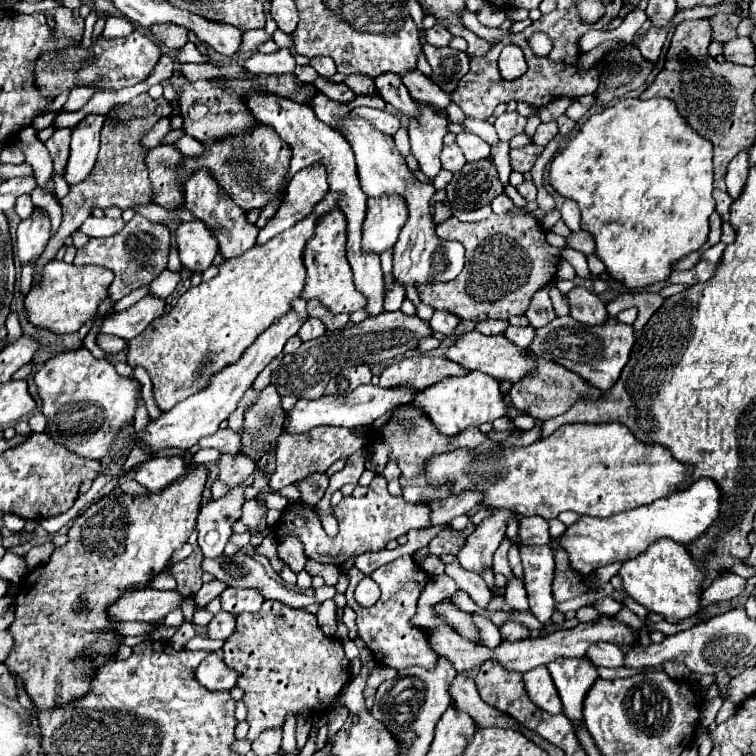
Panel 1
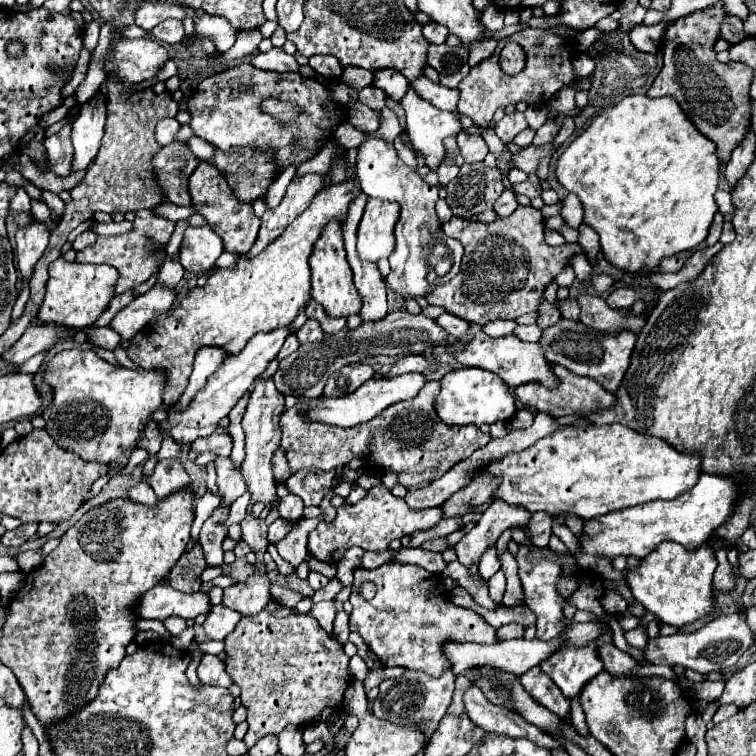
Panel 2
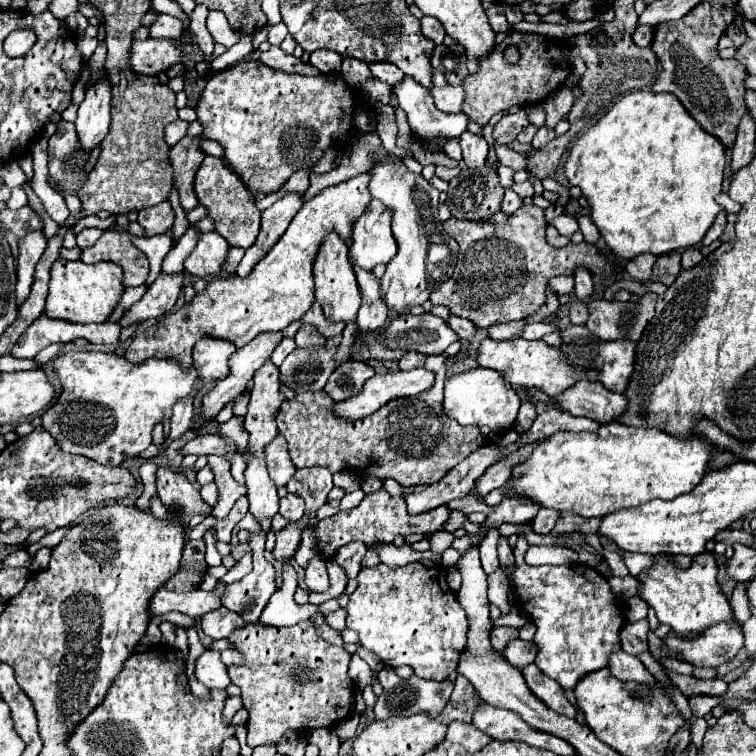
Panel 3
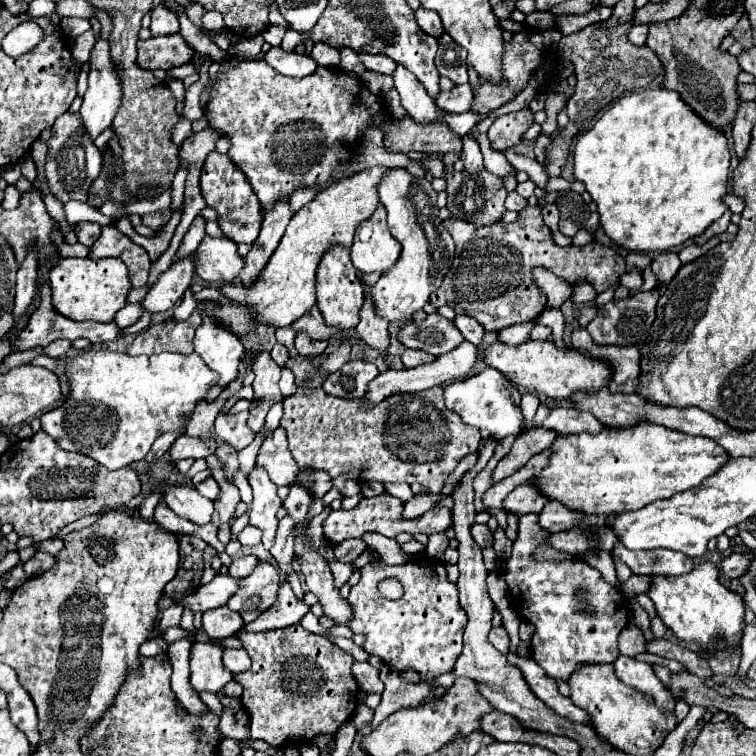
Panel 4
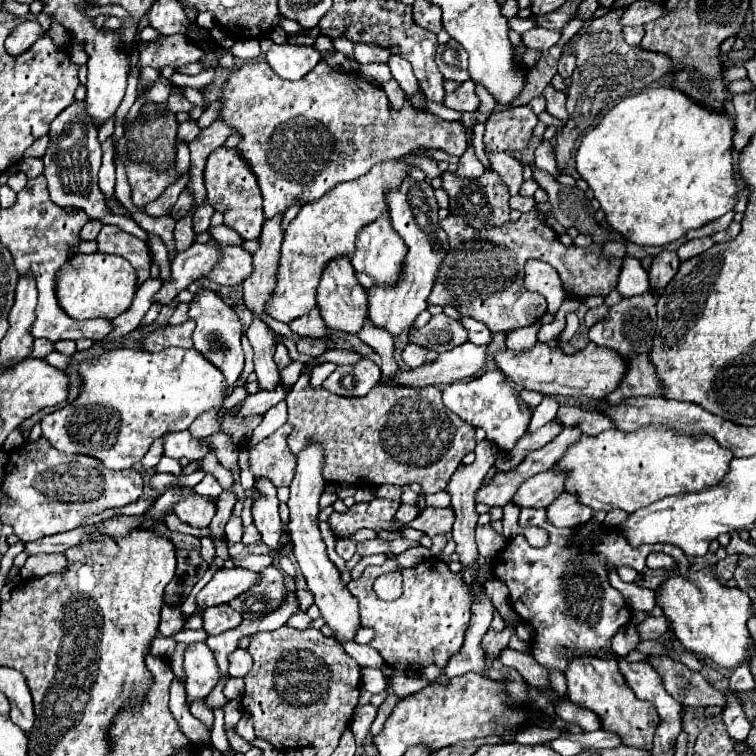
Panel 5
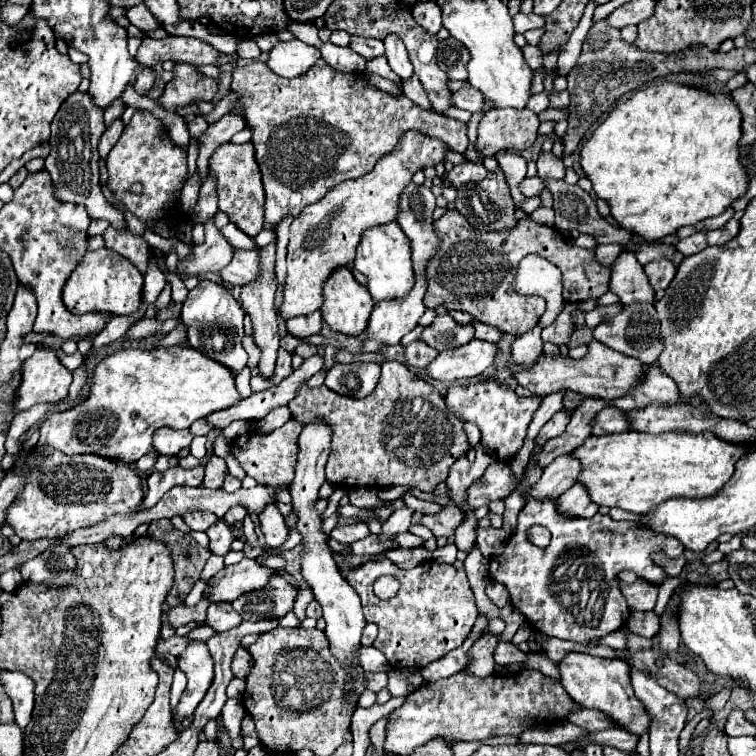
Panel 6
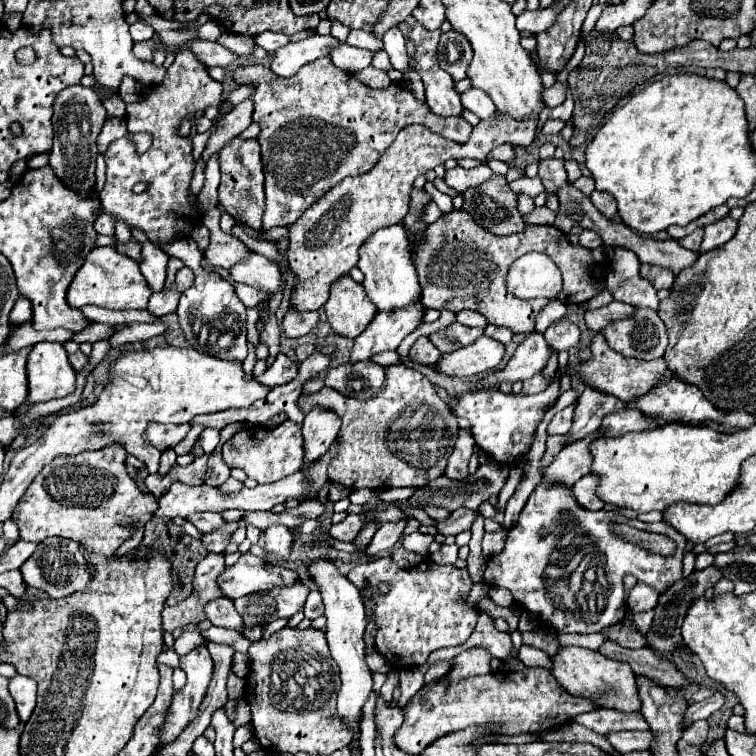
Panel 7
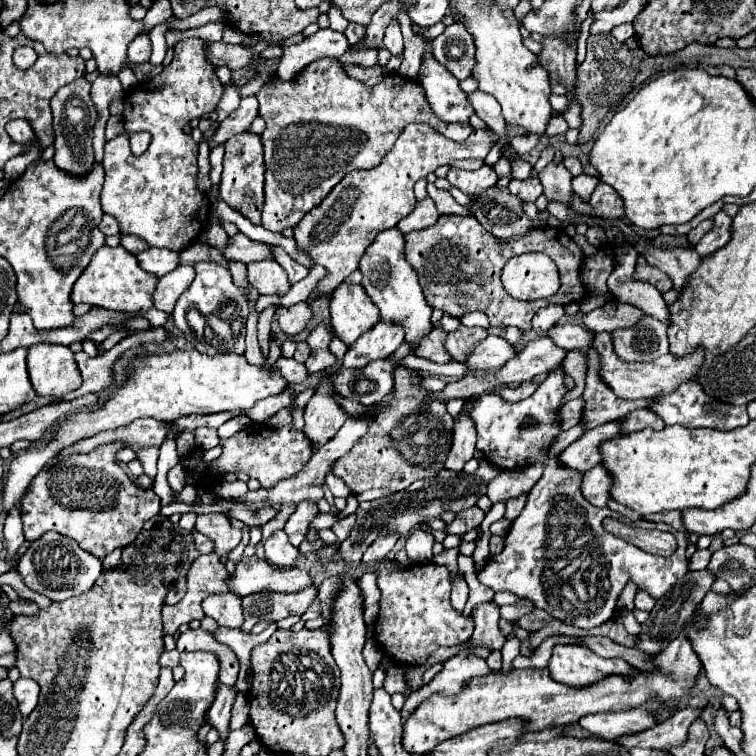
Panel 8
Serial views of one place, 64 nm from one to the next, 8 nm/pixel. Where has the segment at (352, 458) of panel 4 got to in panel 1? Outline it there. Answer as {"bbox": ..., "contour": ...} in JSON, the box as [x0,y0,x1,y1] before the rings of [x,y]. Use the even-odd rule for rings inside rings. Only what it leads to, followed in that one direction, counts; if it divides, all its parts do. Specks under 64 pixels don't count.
{"bbox":[270,404,486,490],"contour":[[[412,404],[404,406],[402,410],[396,412],[396,416],[386,424],[384,430],[380,432],[366,432],[366,434],[380,434],[382,440],[390,446],[390,460],[396,460],[400,470],[402,470],[402,478],[410,480],[414,476],[424,474],[424,462],[432,456],[432,454],[442,454],[442,452],[452,452],[460,446],[470,446],[476,448],[486,440],[486,434],[482,434],[478,428],[468,428],[464,430],[460,436],[452,436],[452,438],[444,438],[442,434],[436,434],[436,428],[432,426],[432,422],[428,422],[428,418],[424,418],[424,414],[420,414],[420,410],[412,408]],[[320,426],[316,430],[310,430],[308,434],[282,434],[276,444],[278,444],[276,468],[270,476],[270,486],[274,490],[280,490],[298,480],[308,478],[314,472],[324,474],[338,458],[350,458],[356,450],[366,448],[368,442],[362,436],[354,436],[350,430],[334,428],[334,426]]]}

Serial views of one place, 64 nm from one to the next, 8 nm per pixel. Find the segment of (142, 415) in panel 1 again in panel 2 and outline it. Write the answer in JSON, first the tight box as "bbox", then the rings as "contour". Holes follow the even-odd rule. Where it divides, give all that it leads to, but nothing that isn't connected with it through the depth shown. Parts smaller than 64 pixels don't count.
{"bbox":[138,421,163,455],"contour":[[[155,421],[146,424],[144,434],[139,440],[138,447],[145,449],[150,455],[155,455],[161,447],[163,437],[160,432],[160,426]]]}

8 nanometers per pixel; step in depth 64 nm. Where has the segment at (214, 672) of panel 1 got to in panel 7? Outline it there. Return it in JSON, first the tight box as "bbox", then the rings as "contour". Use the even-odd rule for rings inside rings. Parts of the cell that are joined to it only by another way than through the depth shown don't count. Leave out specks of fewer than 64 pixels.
{"bbox":[160,646,212,748],"contour":[[[196,646],[192,652],[180,656],[180,668],[186,672],[188,682],[186,686],[174,694],[172,704],[166,714],[164,734],[160,734],[160,748],[172,742],[192,718],[196,718],[196,710],[204,700],[208,690],[208,682],[212,680],[212,658],[208,658],[206,646]]]}

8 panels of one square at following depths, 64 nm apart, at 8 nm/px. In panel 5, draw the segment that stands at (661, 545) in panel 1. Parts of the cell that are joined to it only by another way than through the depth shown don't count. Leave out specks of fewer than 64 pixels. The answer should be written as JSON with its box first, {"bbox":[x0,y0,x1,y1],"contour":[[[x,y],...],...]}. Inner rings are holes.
{"bbox":[656,570,754,668],"contour":[[[700,570],[664,580],[656,590],[656,606],[662,608],[674,636],[686,650],[700,658],[708,656],[724,668],[738,668],[746,660],[746,646],[752,640],[746,620],[754,616],[752,602],[742,590],[722,586],[714,572]]]}

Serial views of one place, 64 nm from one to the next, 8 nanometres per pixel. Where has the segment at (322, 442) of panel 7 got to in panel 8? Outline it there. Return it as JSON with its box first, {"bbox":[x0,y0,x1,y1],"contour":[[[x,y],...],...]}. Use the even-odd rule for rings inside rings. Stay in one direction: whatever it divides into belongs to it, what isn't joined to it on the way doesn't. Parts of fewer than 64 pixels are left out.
{"bbox":[304,376,346,448],"contour":[[[330,376],[322,378],[318,384],[316,394],[310,398],[306,410],[304,410],[304,434],[312,442],[312,448],[324,446],[330,438],[336,436],[336,432],[342,428],[346,422],[344,410],[332,402],[332,394],[336,394],[328,382]]]}

